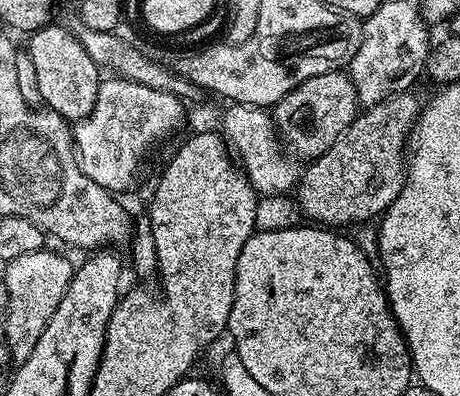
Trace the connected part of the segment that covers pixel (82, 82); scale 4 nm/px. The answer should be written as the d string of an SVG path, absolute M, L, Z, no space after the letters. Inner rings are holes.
M49 24L31 35L27 39L26 51L34 62L43 105L75 124L94 112L94 100L98 100L102 70L96 66L67 25L56 25Z

